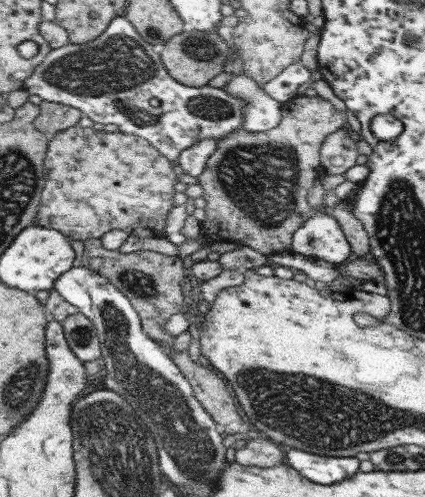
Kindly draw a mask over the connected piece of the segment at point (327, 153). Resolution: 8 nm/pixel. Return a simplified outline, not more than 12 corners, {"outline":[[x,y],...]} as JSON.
{"outline":[[337,129],[319,150],[325,174],[343,174],[357,160],[355,141]]}

